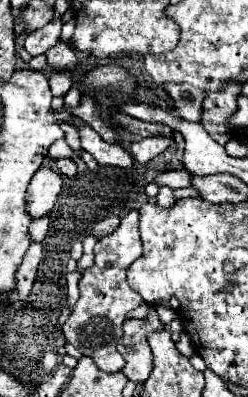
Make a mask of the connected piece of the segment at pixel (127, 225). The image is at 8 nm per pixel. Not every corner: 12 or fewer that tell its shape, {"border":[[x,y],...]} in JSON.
{"border":[[139,213],[95,245],[79,301],[63,325],[67,343],[105,373],[125,315],[143,303],[127,267],[143,253]]}

